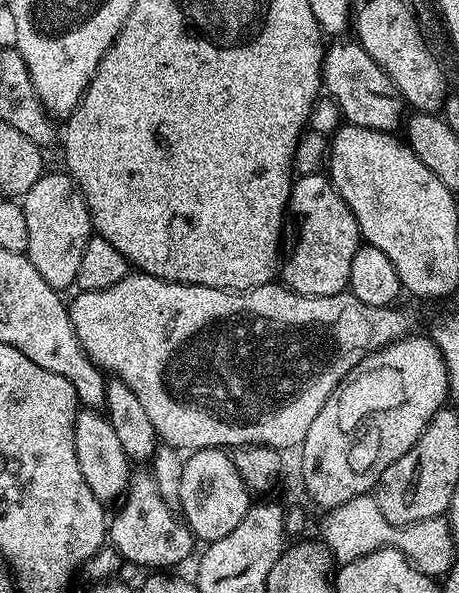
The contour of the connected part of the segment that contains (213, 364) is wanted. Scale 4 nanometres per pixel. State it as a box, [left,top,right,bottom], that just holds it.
[69,272,411,452]

